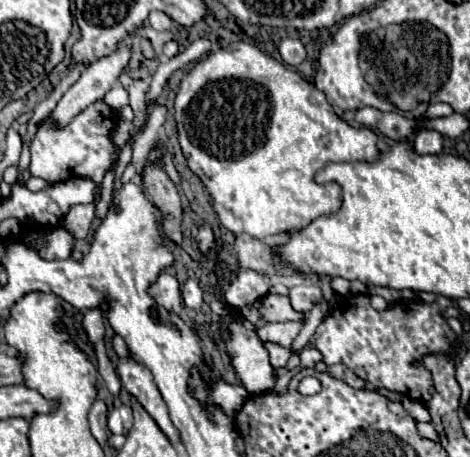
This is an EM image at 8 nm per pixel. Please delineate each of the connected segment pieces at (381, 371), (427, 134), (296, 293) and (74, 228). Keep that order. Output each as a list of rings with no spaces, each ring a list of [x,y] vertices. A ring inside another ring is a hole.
[[[352,295],[342,299],[316,327],[312,345],[322,353],[324,363],[342,363],[374,387],[398,391],[426,403],[434,395],[434,385],[432,373],[422,365],[422,359],[426,355],[446,353],[454,341],[454,331],[444,317],[444,311],[452,305],[452,299],[436,295],[434,303],[412,299],[394,303],[380,313],[370,305],[368,295]]]
[[[418,131],[416,139],[414,139],[414,151],[420,155],[438,155],[442,153],[442,135],[438,131]]]
[[[300,285],[300,287],[292,287],[288,297],[296,311],[310,313],[310,309],[322,299],[322,291],[316,285]]]
[[[100,185],[94,191],[94,201],[92,203],[88,203],[88,205],[76,205],[64,217],[64,225],[74,233],[74,237],[78,241],[88,235],[88,229],[90,229],[90,223],[94,219],[94,211],[96,211],[98,201],[100,201]]]

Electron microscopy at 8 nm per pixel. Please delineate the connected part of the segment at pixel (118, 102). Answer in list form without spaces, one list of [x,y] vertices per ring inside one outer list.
[[[116,83],[116,85],[108,91],[108,95],[104,95],[104,101],[106,101],[112,109],[118,111],[120,107],[128,105],[128,91],[124,89],[122,83]]]

